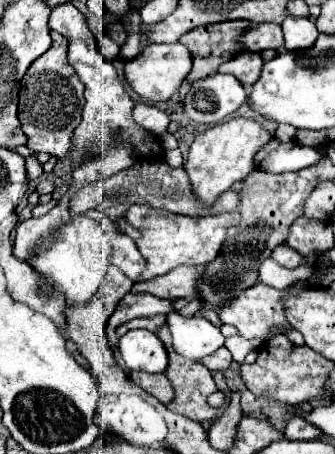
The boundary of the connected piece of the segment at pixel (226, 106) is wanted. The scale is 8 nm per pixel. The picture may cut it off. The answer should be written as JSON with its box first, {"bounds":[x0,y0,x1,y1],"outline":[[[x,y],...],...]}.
{"bounds":[184,74,248,126],"outline":[[[214,74],[196,80],[184,100],[184,112],[190,120],[214,126],[236,112],[248,94],[232,74]]]}

